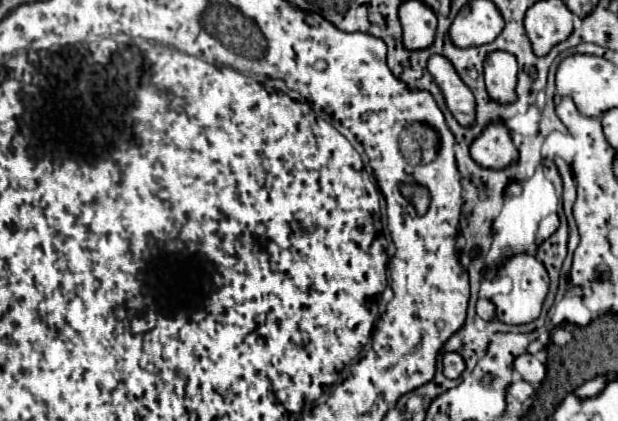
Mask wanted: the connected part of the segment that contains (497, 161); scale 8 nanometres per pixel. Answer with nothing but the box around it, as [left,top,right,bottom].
[469,121,517,169]

